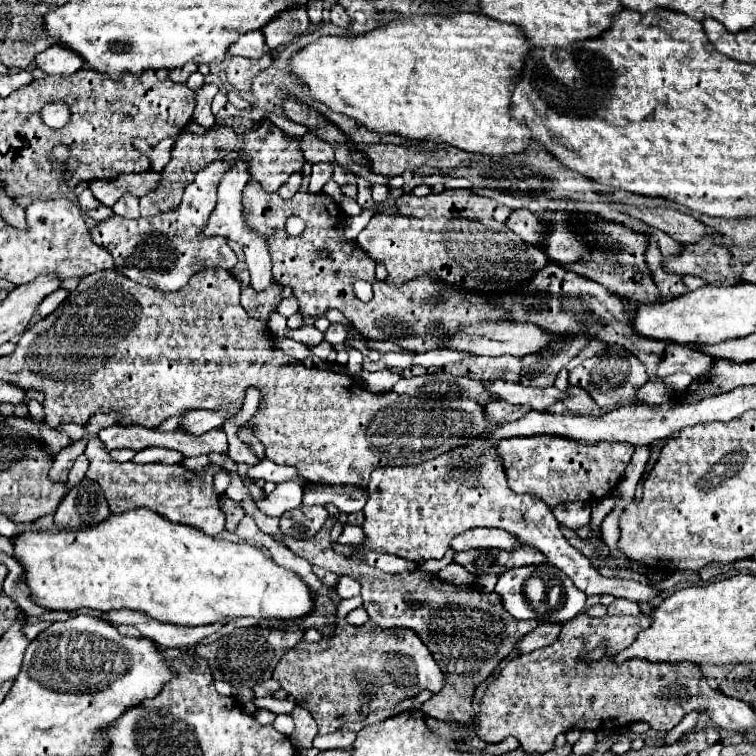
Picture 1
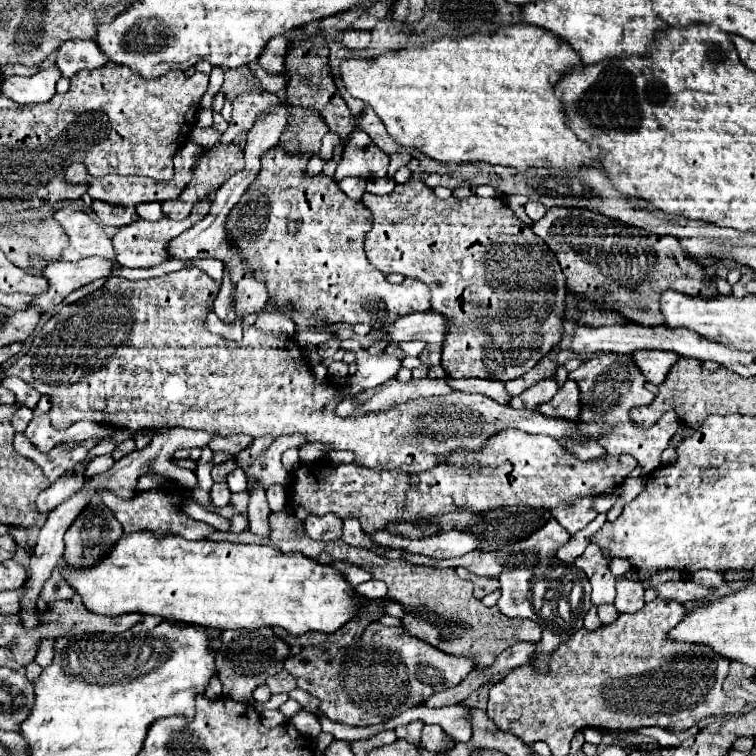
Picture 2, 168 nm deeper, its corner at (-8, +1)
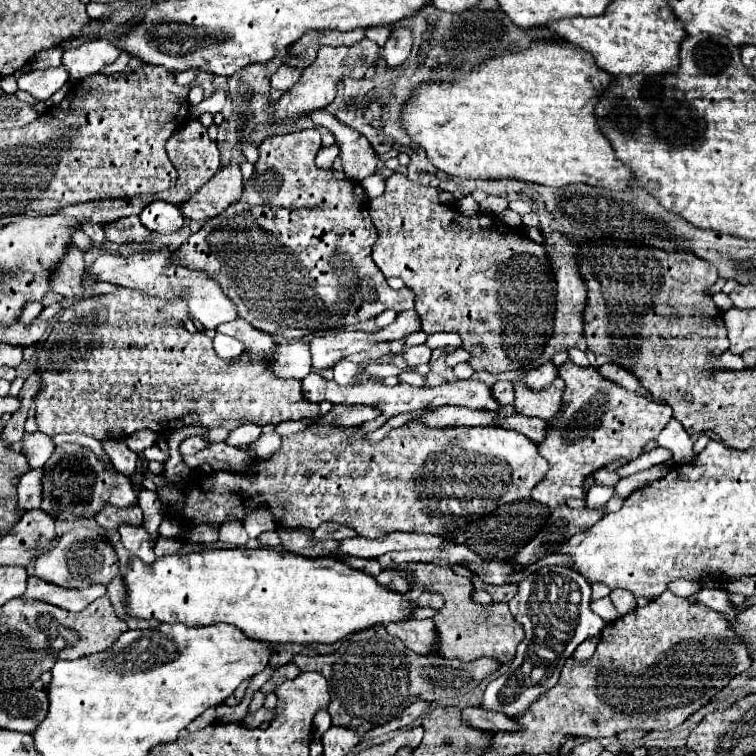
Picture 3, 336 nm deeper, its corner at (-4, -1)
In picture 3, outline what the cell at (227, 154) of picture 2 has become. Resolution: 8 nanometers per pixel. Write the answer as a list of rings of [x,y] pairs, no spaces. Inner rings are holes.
[[[236,165],[222,167],[188,203],[180,205],[180,211],[192,221],[206,221],[240,201],[242,193],[244,183],[240,169]]]

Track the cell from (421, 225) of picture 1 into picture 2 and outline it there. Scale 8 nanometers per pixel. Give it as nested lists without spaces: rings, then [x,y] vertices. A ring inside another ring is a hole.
[[[408,179],[404,185],[396,185],[394,191],[384,197],[366,191],[362,203],[370,209],[374,225],[366,235],[364,251],[378,271],[400,273],[424,281],[432,291],[432,311],[454,319],[454,327],[450,327],[442,349],[442,367],[448,377],[508,381],[534,367],[534,363],[550,353],[562,339],[564,273],[548,245],[540,237],[534,237],[530,227],[520,223],[502,199],[489,197],[482,199],[480,205],[474,203],[470,207],[464,205],[464,201],[468,199],[438,199],[432,189],[424,187],[418,179]],[[514,351],[524,351],[524,357],[504,357]]]

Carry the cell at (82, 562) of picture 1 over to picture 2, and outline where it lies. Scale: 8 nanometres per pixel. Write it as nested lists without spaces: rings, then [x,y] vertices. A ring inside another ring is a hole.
[[[148,529],[128,535],[124,533],[124,537],[120,537],[92,567],[74,569],[70,565],[62,565],[62,577],[82,597],[86,609],[94,613],[148,613],[214,629],[284,627],[292,635],[302,635],[306,631],[332,633],[352,619],[360,607],[360,599],[354,597],[354,589],[338,571],[332,569],[332,565],[320,565],[300,553],[282,553],[270,545],[238,545],[206,539],[188,541],[174,533],[156,537],[154,533],[148,533]]]

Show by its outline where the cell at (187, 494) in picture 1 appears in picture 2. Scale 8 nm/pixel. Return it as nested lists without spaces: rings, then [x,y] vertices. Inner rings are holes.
[[[160,483],[160,485],[156,485],[156,487],[148,489],[148,491],[136,493],[130,499],[122,499],[116,493],[108,491],[108,489],[100,489],[98,493],[100,493],[100,499],[106,503],[106,507],[116,515],[116,519],[124,527],[124,533],[150,529],[150,531],[154,531],[158,535],[160,533],[178,533],[178,535],[184,535],[186,539],[206,539],[216,531],[212,525],[196,521],[188,513],[182,511],[184,501],[188,499],[188,491],[184,491],[184,489],[174,489],[174,487],[168,487],[168,485]]]

